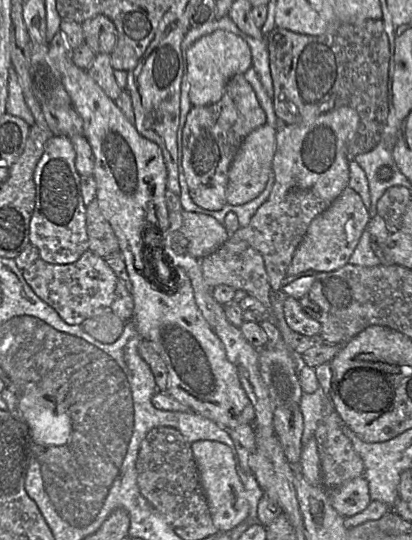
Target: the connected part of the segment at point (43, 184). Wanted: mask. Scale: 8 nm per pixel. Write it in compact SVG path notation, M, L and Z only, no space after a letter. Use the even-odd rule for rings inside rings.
M52 135L47 140L33 179L35 208L30 221L29 241L39 250L39 259L50 264L72 264L88 251L86 205L81 195L81 176L75 167L76 153L66 136Z

